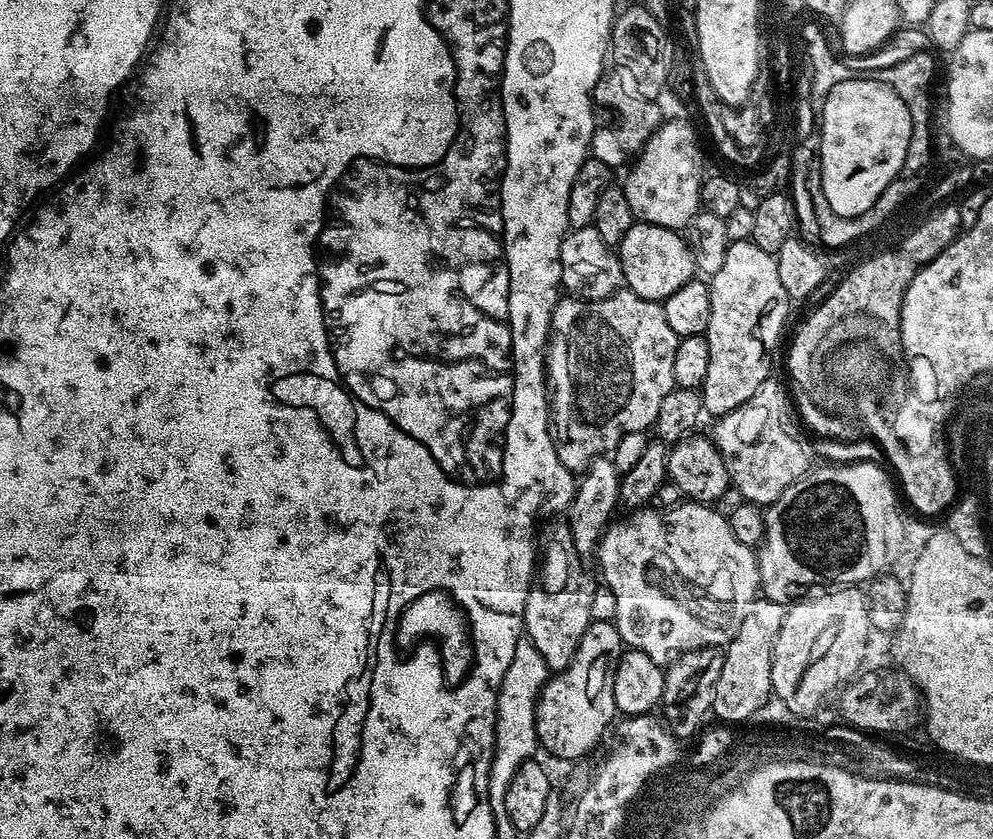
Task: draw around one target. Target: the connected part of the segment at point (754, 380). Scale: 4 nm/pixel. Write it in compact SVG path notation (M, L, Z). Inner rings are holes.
M733 240L726 250L726 262L722 262L722 270L718 270L718 274L710 277L708 284L708 293L710 294L710 322L708 323L708 331L706 333L710 342L710 367L706 374L706 382L702 389L704 398L705 413L712 418L719 418L726 415L730 410L734 410L738 406L742 406L742 402L746 402L746 398L750 398L750 394L754 394L754 390L758 390L758 386L762 386L762 382L766 382L772 375L772 351L780 344L780 335L784 332L784 323L788 320L788 307L790 301L786 294L785 288L782 287L782 277L778 275L778 262L775 255L766 250L762 250L751 240Z

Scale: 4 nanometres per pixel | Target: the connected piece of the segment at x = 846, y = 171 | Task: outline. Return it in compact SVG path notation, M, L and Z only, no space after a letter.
M853 78L830 90L818 125L818 188L835 214L856 216L874 206L882 192L903 173L911 133L910 110L906 110L906 102L902 102L888 84L875 78Z

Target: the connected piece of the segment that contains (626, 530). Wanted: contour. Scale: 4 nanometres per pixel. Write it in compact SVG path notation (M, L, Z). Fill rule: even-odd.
M681 502L678 506L663 510L656 506L645 506L629 511L627 515L625 520L613 519L605 530L603 538L600 539L598 549L600 568L604 571L603 583L610 590L614 590L614 598L618 602L614 623L625 645L633 652L641 652L649 658L654 658L654 662L658 662L661 666L673 664L679 656L699 648L724 648L728 645L734 634L738 634L738 626L742 626L742 618L746 618L746 610L750 610L750 606L761 595L756 552L747 548L742 542L738 542L738 538L734 538L734 530L730 530L728 517L716 512L715 507L707 504Z

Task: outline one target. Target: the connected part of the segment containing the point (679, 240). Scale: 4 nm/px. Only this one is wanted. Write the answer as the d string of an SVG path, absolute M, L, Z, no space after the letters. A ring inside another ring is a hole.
M634 222L618 246L618 255L627 291L638 294L638 298L662 302L670 298L674 290L682 290L682 286L697 275L694 254L688 249L688 241L675 228Z

